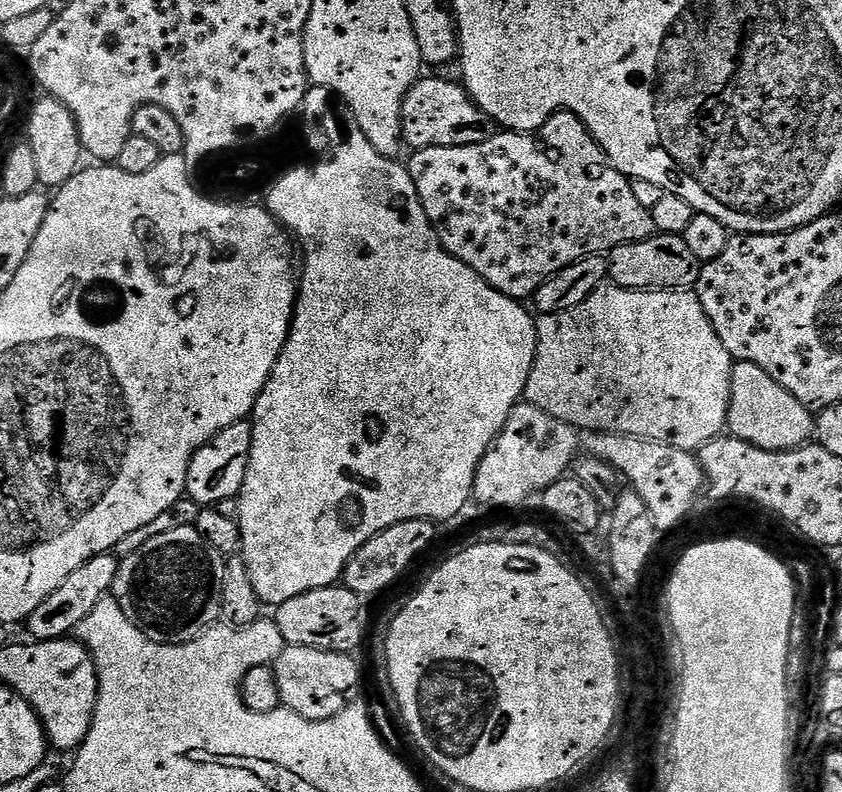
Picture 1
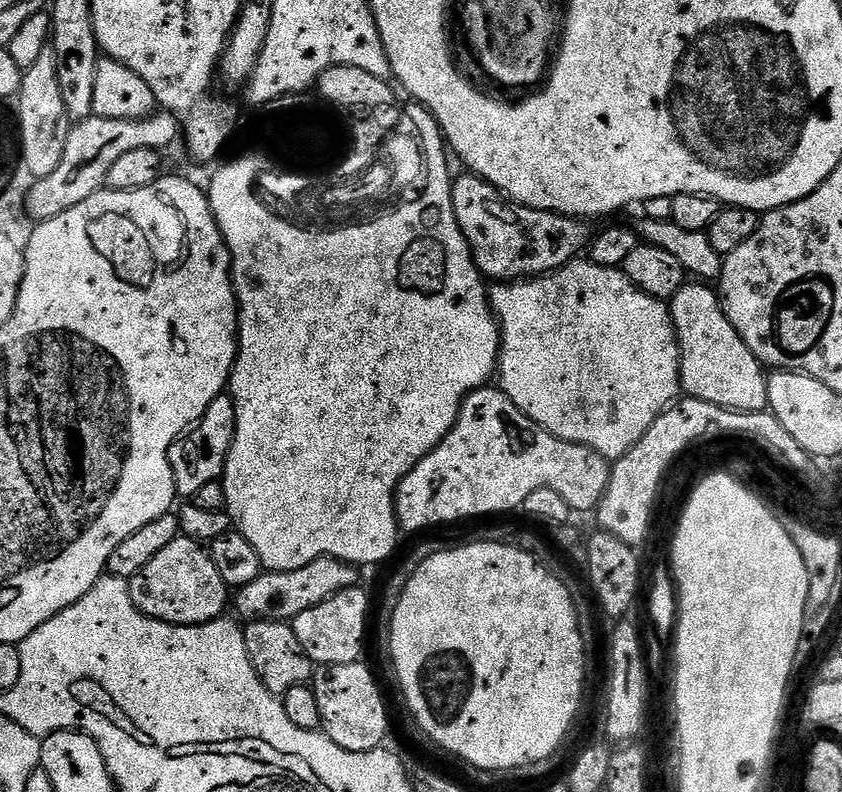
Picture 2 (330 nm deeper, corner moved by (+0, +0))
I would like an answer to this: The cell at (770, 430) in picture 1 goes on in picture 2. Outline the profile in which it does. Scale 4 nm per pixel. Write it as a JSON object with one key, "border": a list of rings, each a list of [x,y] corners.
{"border":[[[686,282],[670,301],[672,321],[676,327],[676,337],[680,343],[680,386],[688,396],[702,402],[714,402],[714,406],[729,408],[735,412],[762,412],[768,408],[768,376],[765,365],[742,342],[738,330],[730,326],[730,318],[720,305],[720,297],[715,287],[704,282]]]}

